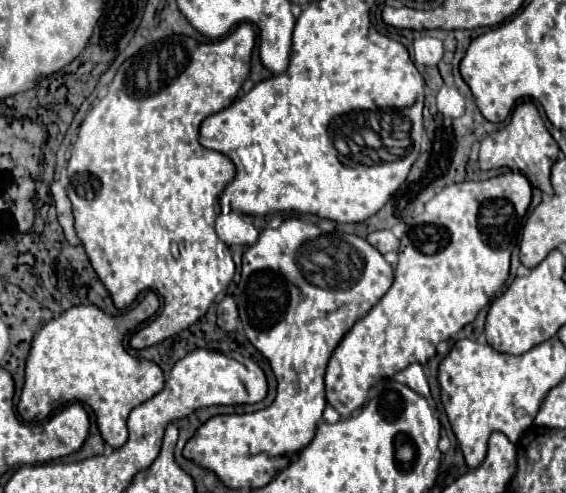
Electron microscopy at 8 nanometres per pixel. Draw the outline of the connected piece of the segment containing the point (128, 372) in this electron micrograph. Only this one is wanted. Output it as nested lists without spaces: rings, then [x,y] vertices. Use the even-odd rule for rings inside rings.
[[[148,292],[126,314],[110,316],[94,304],[80,304],[62,312],[58,318],[48,320],[34,334],[26,358],[26,380],[16,408],[22,420],[44,420],[56,406],[76,400],[94,410],[104,442],[112,448],[120,448],[128,440],[126,420],[130,410],[158,394],[164,384],[162,370],[154,362],[132,358],[124,350],[122,338],[128,330],[134,330],[156,314],[158,306],[158,296]]]

